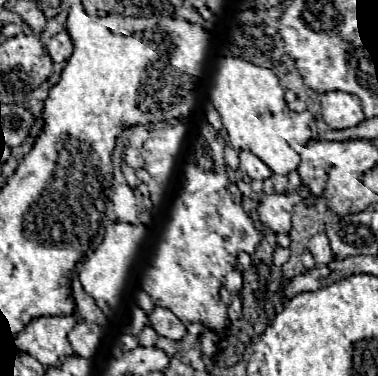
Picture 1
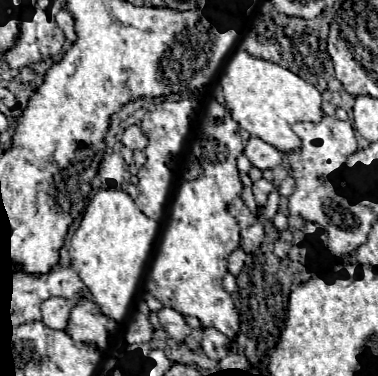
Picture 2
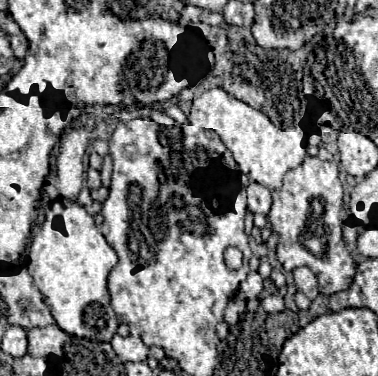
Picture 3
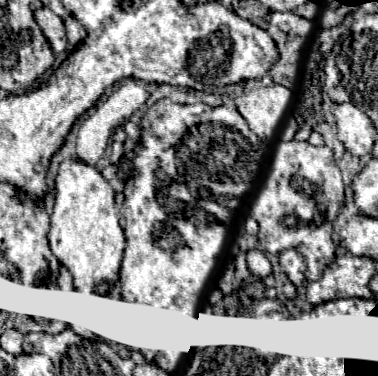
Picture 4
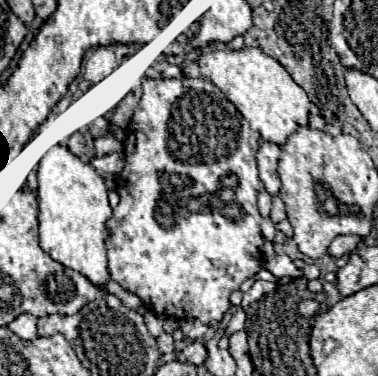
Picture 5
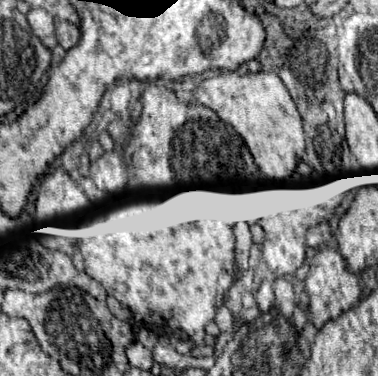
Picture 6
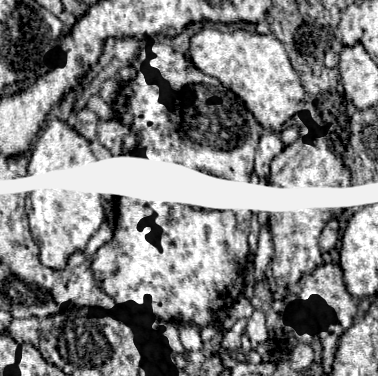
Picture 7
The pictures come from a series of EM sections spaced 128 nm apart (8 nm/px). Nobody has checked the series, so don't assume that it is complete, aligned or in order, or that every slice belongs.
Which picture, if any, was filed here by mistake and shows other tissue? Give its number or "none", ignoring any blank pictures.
none

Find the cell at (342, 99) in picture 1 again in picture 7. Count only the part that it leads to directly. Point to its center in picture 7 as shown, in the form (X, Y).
(361, 75)

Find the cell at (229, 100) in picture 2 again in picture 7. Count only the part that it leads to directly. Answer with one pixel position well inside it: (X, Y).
(256, 67)

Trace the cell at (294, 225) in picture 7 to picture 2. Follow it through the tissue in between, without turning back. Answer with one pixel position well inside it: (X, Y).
(328, 144)

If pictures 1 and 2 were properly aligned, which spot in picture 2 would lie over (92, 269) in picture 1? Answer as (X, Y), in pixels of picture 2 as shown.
(79, 246)

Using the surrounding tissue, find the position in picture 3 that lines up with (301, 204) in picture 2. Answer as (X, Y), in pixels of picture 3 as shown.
(293, 250)

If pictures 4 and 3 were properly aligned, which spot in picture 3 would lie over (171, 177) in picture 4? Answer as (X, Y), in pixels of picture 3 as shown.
(148, 194)

